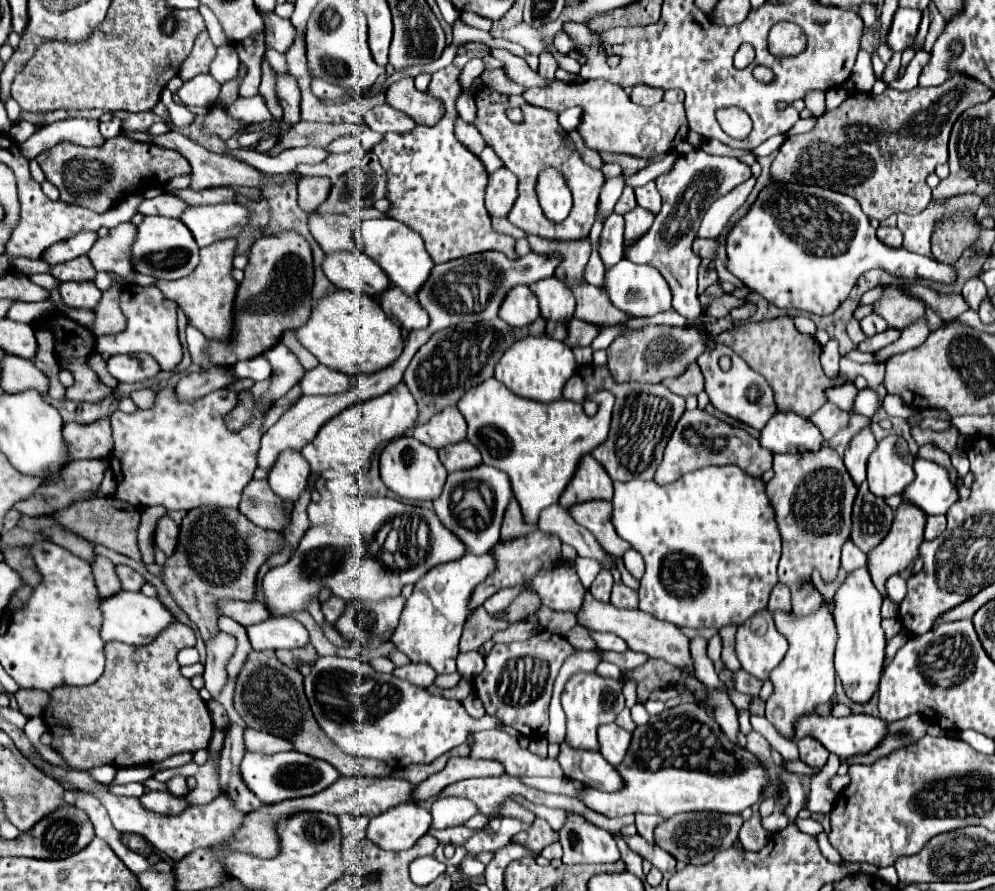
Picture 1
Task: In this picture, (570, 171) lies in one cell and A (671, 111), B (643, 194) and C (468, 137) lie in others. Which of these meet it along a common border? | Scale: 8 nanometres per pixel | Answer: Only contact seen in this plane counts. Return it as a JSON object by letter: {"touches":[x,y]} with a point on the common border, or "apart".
{"A":{"touches":[538,105]},"B":"apart","C":{"touches":[479,132]}}

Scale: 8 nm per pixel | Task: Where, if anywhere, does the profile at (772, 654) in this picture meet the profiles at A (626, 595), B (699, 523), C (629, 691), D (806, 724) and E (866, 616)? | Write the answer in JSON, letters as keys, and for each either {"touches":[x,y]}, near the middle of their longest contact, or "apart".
{"A":"apart","B":{"touches":[751,615]},"C":"apart","D":"apart","E":"apart"}

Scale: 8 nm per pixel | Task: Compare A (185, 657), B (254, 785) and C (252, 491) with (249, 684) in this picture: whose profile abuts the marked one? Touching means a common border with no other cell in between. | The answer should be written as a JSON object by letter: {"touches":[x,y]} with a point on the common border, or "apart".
{"A":"apart","B":{"touches":[319,759]},"C":"apart"}

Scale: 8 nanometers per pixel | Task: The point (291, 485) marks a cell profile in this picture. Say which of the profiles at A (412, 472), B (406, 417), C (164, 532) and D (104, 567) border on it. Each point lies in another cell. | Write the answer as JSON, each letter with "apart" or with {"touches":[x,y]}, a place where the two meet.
{"A":"apart","B":{"touches":[307,462]},"C":"apart","D":"apart"}

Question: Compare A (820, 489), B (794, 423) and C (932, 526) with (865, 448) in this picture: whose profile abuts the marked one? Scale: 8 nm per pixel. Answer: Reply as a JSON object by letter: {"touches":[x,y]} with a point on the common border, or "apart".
{"A":{"touches":[848,473]},"B":"apart","C":"apart"}

